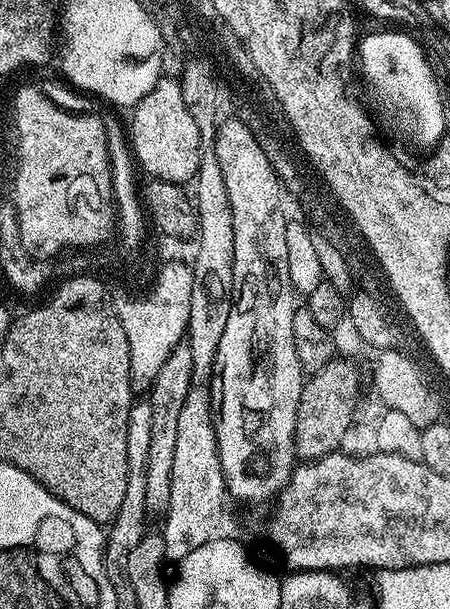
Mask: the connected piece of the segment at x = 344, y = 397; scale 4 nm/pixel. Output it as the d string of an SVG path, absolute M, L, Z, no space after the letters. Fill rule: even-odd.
M328 360L323 370L312 373L301 385L295 442L302 461L318 460L329 452L340 449L340 440L351 424L352 411L362 395L361 376L349 360Z

